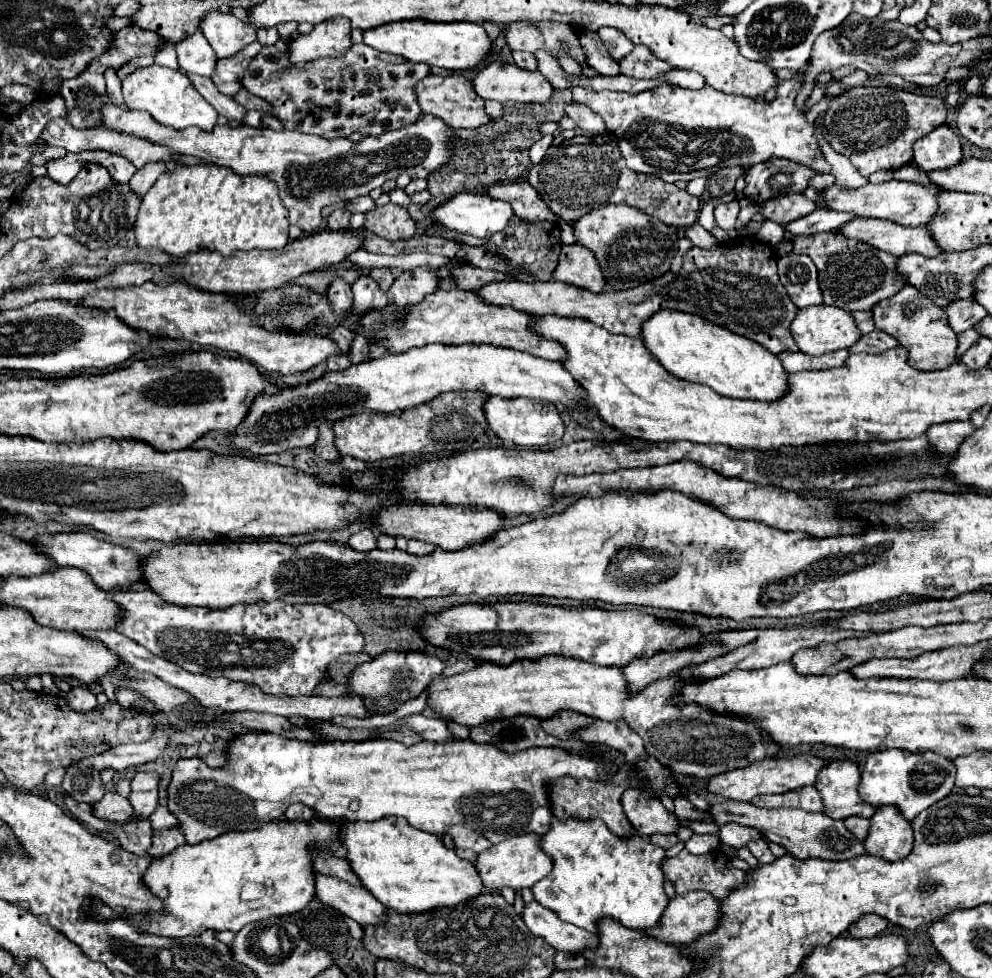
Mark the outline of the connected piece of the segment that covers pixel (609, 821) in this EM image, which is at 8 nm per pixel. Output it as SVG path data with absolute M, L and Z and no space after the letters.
M624 764L620 772L616 774L616 782L592 782L592 780L574 780L574 778L560 778L554 784L550 784L550 802L552 802L552 812L560 820L568 818L580 818L580 820L590 820L590 818L600 818L606 822L608 830L620 838L630 838L636 834L632 824L628 824L628 818L624 816L620 796L628 788L628 766Z

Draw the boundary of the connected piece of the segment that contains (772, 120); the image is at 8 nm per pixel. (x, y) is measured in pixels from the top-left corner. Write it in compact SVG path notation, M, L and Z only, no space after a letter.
M804 68L802 72L794 72L790 80L778 84L776 98L770 104L764 100L724 94L708 84L700 90L662 84L638 94L612 90L594 92L586 86L572 84L570 92L574 104L588 106L606 122L606 128L618 136L620 152L630 170L654 174L664 182L690 182L698 176L708 178L712 172L726 166L750 168L772 156L788 158L826 174L830 172L830 166L814 138L812 124L806 122L804 114L794 106L800 80L804 80Z

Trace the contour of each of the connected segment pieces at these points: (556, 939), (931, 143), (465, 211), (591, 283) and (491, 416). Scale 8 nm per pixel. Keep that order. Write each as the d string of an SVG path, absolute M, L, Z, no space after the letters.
M538 902L526 904L522 912L522 920L530 928L532 934L542 936L552 948L566 950L574 954L584 954L586 950L596 950L600 946L600 938L592 936L592 932L584 932L556 916L556 912L540 906Z
M942 124L928 136L914 142L914 162L926 172L944 170L962 162L962 144L958 134Z
M460 192L434 212L436 222L442 222L446 228L478 238L488 238L504 230L512 216L514 212L508 202L474 192Z
M582 244L562 246L560 260L552 278L558 282L588 288L592 292L602 292L606 284L596 256L592 256L592 252Z
M488 396L488 400L484 402L484 414L486 414L490 430L502 442L512 442L512 444L524 446L524 448L558 442L562 438L562 434L564 434L564 424L562 424L558 408L554 404L542 402L542 400Z

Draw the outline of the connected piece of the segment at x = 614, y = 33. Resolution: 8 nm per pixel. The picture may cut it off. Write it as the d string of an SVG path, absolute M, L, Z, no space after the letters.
M600 28L598 36L614 60L620 60L622 56L626 56L634 48L634 44L616 28Z

